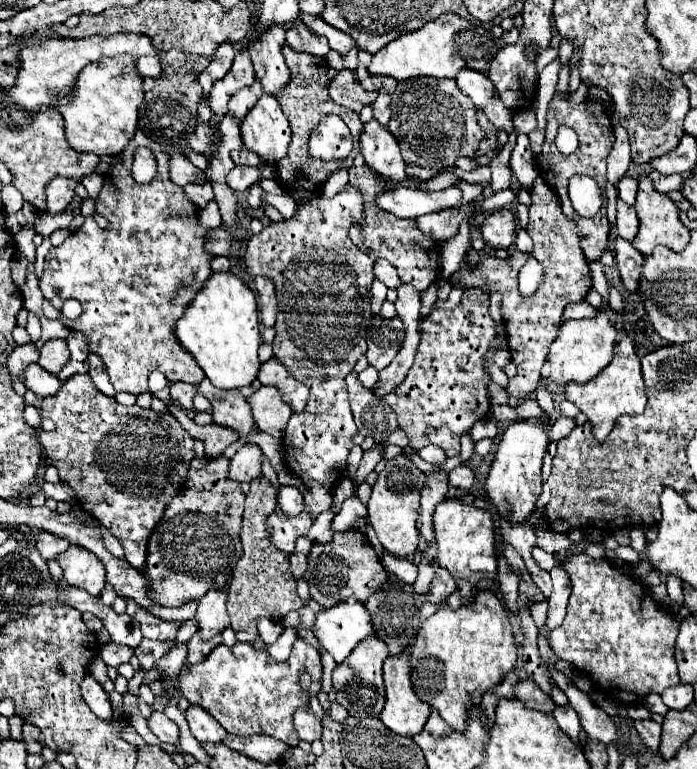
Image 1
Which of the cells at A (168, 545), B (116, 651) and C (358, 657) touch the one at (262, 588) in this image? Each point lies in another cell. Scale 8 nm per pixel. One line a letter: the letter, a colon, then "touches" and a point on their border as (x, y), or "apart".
A: touches (240, 540)
B: apart
C: apart

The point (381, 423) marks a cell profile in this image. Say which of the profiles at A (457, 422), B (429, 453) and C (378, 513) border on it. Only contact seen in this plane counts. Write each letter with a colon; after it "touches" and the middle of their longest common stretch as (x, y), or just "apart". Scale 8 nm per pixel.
A: touches (392, 410)
B: apart
C: apart

